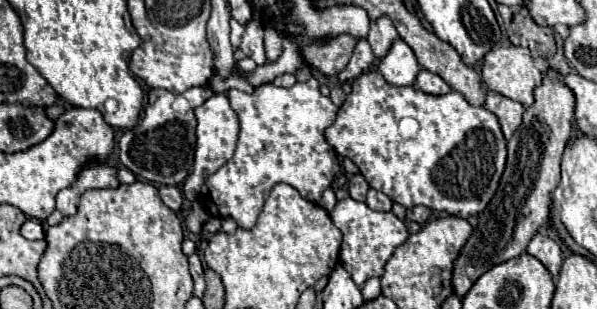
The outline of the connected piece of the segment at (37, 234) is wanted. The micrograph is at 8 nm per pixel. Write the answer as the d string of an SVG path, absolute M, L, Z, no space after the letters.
M28 218L28 220L22 224L22 236L28 238L28 240L44 240L42 224L40 224L36 218Z

